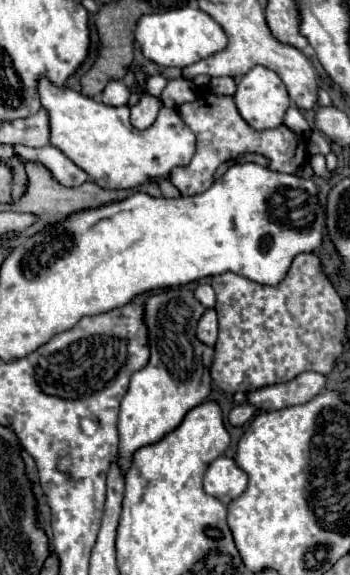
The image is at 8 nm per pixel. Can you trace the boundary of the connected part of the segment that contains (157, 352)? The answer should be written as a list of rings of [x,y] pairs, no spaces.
[[[187,286],[159,290],[145,302],[145,324],[149,328],[151,360],[145,368],[137,370],[131,376],[129,390],[121,400],[117,462],[123,472],[131,468],[135,450],[159,442],[183,422],[185,414],[191,408],[203,404],[209,398],[209,368],[213,362],[213,348],[207,348],[195,336],[195,328],[203,312],[203,304]]]

